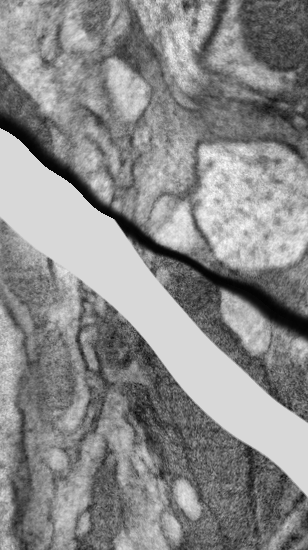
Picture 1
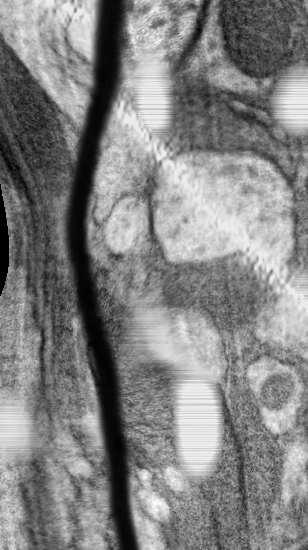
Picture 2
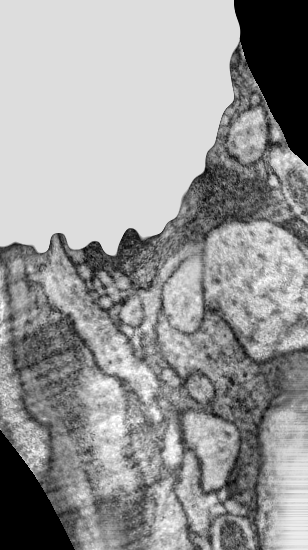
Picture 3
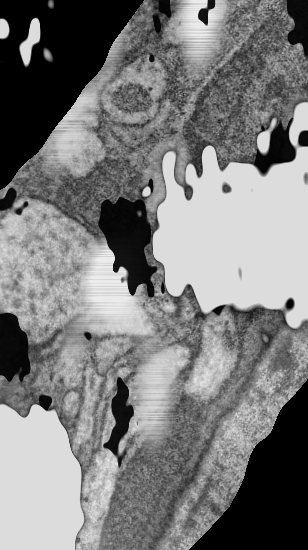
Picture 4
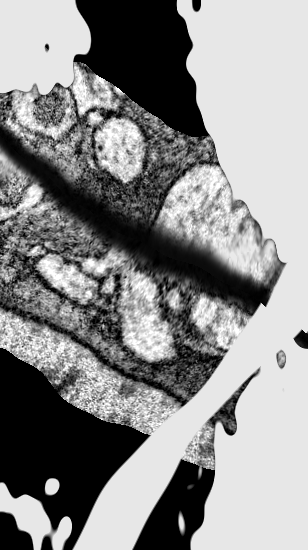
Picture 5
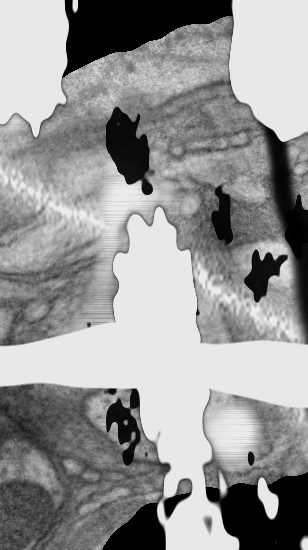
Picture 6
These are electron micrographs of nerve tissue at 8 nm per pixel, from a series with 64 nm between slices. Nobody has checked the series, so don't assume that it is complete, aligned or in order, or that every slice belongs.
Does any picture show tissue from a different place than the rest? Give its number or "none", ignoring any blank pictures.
none

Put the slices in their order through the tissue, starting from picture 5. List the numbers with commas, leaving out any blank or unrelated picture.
5, 4, 6, 2, 1, 3

